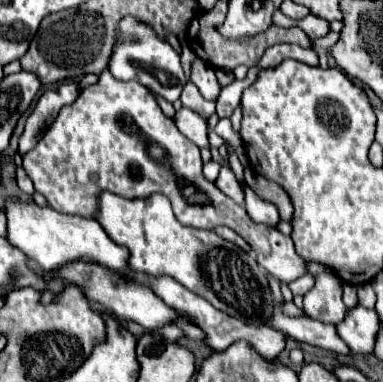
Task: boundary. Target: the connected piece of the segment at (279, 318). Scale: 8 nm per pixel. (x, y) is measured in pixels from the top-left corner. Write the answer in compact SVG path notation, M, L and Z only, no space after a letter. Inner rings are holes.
M274 315L270 319L270 325L294 337L300 343L308 343L338 355L350 355L350 347L346 347L346 343L338 339L336 325L326 325L310 317L288 317L288 315Z

